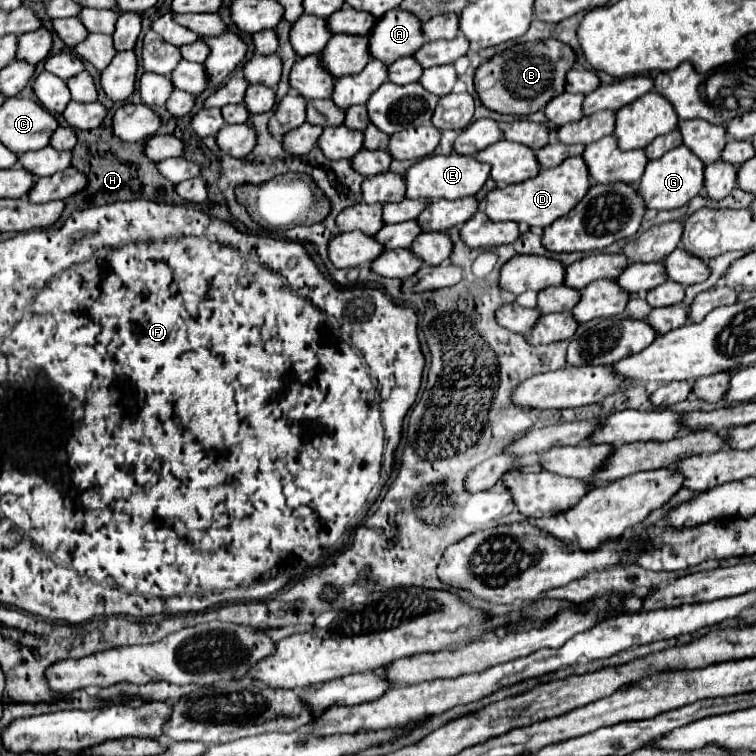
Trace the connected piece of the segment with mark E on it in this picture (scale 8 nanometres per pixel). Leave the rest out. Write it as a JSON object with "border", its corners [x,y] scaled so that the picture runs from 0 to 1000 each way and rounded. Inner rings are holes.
{"border":[[[595,202],[595,205],[571,205],[563,208],[553,216],[548,216],[537,229],[537,261],[540,263],[608,263],[616,258],[630,258],[643,237],[648,234],[648,218],[646,216],[635,216],[627,208],[616,208],[608,202]]]}

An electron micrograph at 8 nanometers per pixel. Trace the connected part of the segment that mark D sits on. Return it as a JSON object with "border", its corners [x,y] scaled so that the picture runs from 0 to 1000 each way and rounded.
{"border":[[[751,208],[738,221],[717,224],[712,234],[701,239],[690,239],[683,245],[669,245],[653,250],[643,261],[643,284],[651,292],[680,292],[680,295],[698,295],[712,300],[725,300],[738,287],[746,287],[780,250],[780,229],[778,218],[770,208]]]}

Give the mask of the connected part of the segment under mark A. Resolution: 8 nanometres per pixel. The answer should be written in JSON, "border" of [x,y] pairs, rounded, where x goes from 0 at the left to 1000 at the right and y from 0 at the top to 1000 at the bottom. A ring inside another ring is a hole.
{"border":[[[526,9],[516,12],[516,17],[495,33],[489,44],[489,73],[516,86],[529,75],[548,73],[561,57],[558,28]]]}

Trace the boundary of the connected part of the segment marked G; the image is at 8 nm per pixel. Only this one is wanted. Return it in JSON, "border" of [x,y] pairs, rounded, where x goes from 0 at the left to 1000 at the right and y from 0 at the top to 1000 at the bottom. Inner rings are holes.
{"border":[[[899,192],[892,200],[854,218],[844,253],[849,255],[857,276],[876,279],[876,276],[892,276],[907,271],[915,261],[921,261],[929,253],[929,242],[931,242],[931,216],[907,192]]]}

